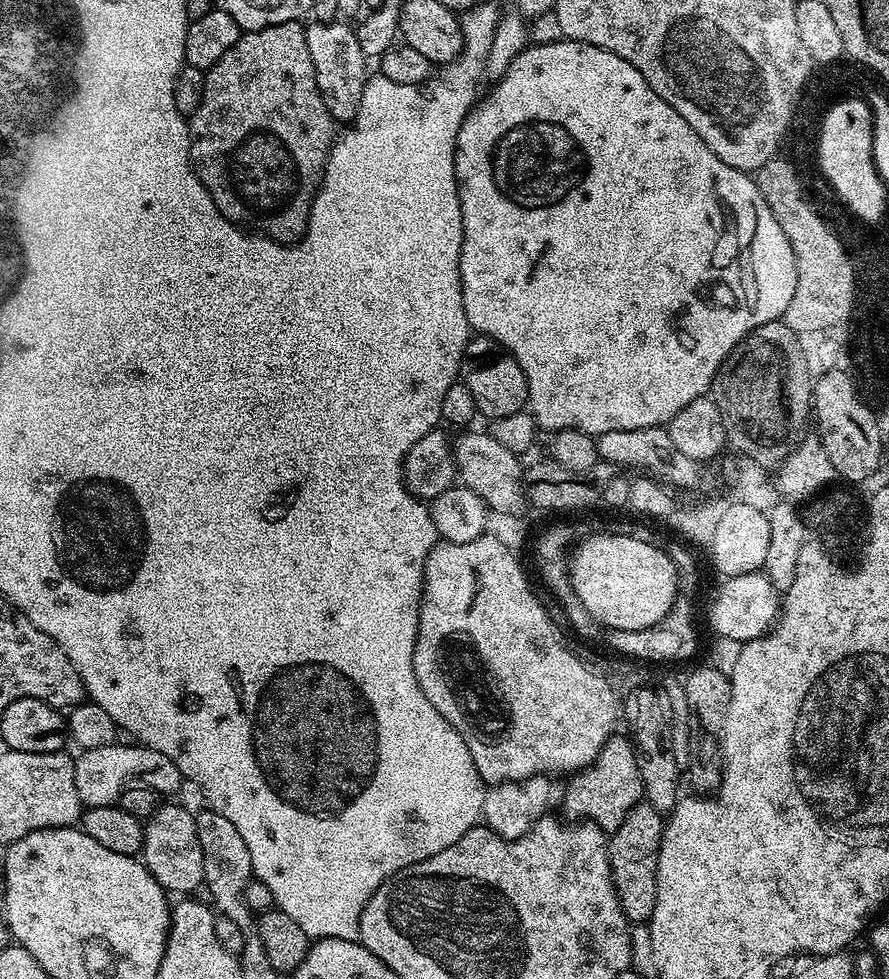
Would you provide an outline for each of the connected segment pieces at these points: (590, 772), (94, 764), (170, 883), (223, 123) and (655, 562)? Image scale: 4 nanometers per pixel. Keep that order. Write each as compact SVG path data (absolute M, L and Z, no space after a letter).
M616 734L611 740L607 740L592 765L575 773L569 779L572 781L563 785L562 809L564 808L563 815L569 821L591 822L597 824L605 834L611 834L618 830L618 826L622 826L626 814L630 814L633 806L644 800L642 774L638 770L636 751L632 748L631 739L621 736Z
M117 742L110 746L102 746L98 750L85 748L79 753L80 756L75 757L74 786L78 786L78 798L84 808L116 804L120 798L120 791L128 787L133 778L143 777L140 776L143 772L148 772L146 782L156 792L167 794L179 790L182 783L180 771L178 766L174 766L174 762L170 762L170 758L166 758L166 754L158 754L158 750L153 748L128 744Z
M165 803L161 805L160 809L145 823L142 862L147 866L148 872L163 886L167 893L173 894L172 892L176 892L178 896L184 896L193 893L190 891L197 887L200 888L203 885L204 878L202 850L200 840L198 840L195 815L176 804Z
M291 20L241 34L238 42L234 42L234 46L230 46L230 50L226 50L226 54L222 54L222 58L218 58L218 62L214 62L214 66L205 71L205 90L201 96L201 104L190 115L188 126L188 134L192 138L192 169L198 174L202 186L206 186L210 198L214 198L214 206L218 206L221 214L233 224L239 224L261 236L269 236L279 244L294 244L308 233L312 203L320 191L328 167L328 154L338 132L330 110L326 110L326 102L322 102L322 94L318 90L314 62L310 62L310 46L306 46L304 29L305 25L300 20Z
M600 532L597 536L585 535L575 545L570 556L570 571L574 594L597 624L611 630L646 630L668 617L676 605L677 568L663 547L642 542L635 534L623 536L620 532Z

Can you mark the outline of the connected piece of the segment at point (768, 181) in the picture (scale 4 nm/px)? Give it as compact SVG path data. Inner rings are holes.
M768 164L768 167L755 171L754 179L774 218L778 218L778 226L782 226L782 234L786 234L796 259L794 298L790 298L790 306L786 306L783 323L788 325L791 332L814 328L826 330L826 325L847 315L848 304L851 303L852 275L848 261L827 228L812 216L813 205L806 200L805 191L797 191L796 177L787 164Z

